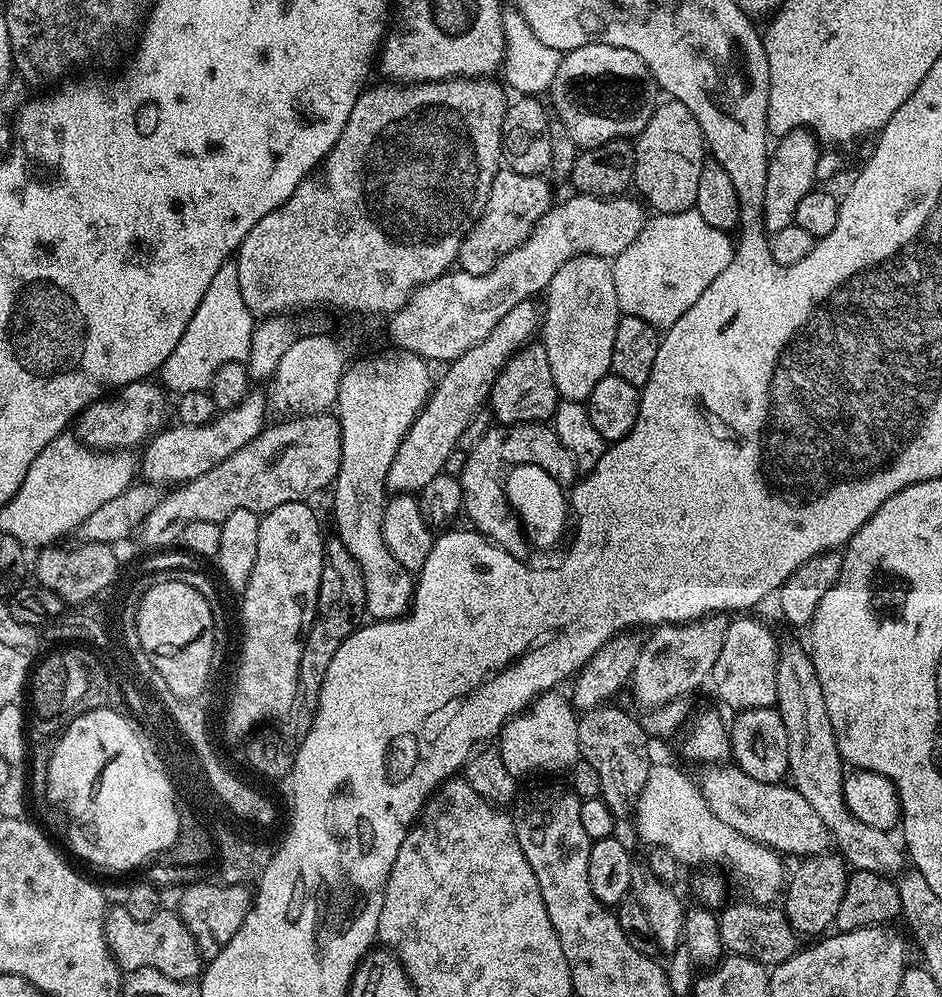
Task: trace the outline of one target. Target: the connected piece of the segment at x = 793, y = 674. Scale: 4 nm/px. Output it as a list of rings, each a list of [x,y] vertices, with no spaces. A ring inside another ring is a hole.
[[[783,643],[779,649],[778,698],[775,705],[782,714],[782,722],[786,727],[788,776],[791,785],[802,794],[806,802],[809,802],[818,818],[822,818],[822,822],[831,832],[831,839],[834,841],[835,847],[840,847],[837,848],[839,855],[843,856],[853,869],[873,872],[889,878],[899,877],[906,868],[906,852],[901,841],[897,837],[895,840],[895,835],[878,830],[874,826],[866,826],[866,822],[858,822],[858,818],[854,818],[854,814],[850,814],[844,806],[846,765],[844,759],[840,757],[840,751],[836,745],[836,731],[830,722],[830,714],[826,714],[826,698],[822,698],[822,686],[816,679],[811,655],[805,647],[803,649],[798,644],[784,645]]]

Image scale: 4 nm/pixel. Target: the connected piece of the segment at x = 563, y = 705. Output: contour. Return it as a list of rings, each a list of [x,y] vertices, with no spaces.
[[[549,690],[538,696],[531,707],[512,717],[498,734],[502,762],[517,780],[536,774],[564,772],[581,759],[578,746],[579,717],[569,697],[559,692]]]

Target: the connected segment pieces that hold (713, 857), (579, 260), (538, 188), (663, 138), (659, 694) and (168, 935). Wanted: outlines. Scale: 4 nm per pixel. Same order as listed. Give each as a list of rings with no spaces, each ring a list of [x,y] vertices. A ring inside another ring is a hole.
[[[653,763],[646,786],[636,799],[635,816],[636,830],[645,840],[645,845],[666,846],[666,850],[670,850],[670,854],[674,854],[674,858],[684,866],[688,864],[724,864],[725,870],[744,887],[744,892],[748,895],[745,897],[761,906],[775,905],[781,899],[786,887],[786,870],[784,872],[783,864],[785,861],[781,853],[768,848],[765,844],[759,844],[746,838],[746,834],[738,834],[734,826],[726,826],[726,822],[722,822],[722,818],[718,818],[718,814],[714,814],[714,810],[710,810],[710,806],[702,798],[697,781],[693,777],[691,780],[682,769],[675,768],[672,764]]]
[[[585,254],[570,258],[554,274],[546,289],[547,308],[542,314],[542,343],[546,358],[550,358],[550,374],[554,374],[554,386],[565,400],[587,401],[588,395],[602,382],[604,376],[612,372],[614,354],[614,330],[618,330],[621,318],[618,293],[614,290],[612,265],[603,256]]]
[[[502,170],[490,186],[490,198],[476,220],[476,225],[466,234],[458,257],[459,271],[466,274],[486,274],[507,252],[514,250],[531,236],[536,223],[554,207],[552,188],[543,175],[527,176]]]
[[[671,98],[665,99],[665,101],[665,104],[664,101],[657,103],[650,122],[646,122],[646,126],[639,136],[635,137],[634,188],[641,192],[639,195],[646,201],[647,207],[656,208],[652,210],[657,213],[687,212],[696,207],[698,178],[702,174],[702,166],[706,163],[706,145],[702,130],[698,126],[698,118],[694,118],[694,114],[690,114],[690,110],[686,110],[686,106],[682,106],[682,102]]]
[[[717,614],[693,620],[691,624],[661,624],[647,633],[638,662],[632,671],[630,691],[648,710],[661,708],[672,700],[687,697],[687,692],[700,688],[711,677],[714,662],[726,642],[726,630],[730,620],[727,615]]]
[[[112,906],[104,917],[104,933],[112,957],[125,973],[137,972],[140,968],[153,968],[166,978],[195,981],[201,975],[206,960],[196,945],[196,939],[184,925],[184,919],[175,911],[162,910],[146,922],[134,922],[126,910]]]

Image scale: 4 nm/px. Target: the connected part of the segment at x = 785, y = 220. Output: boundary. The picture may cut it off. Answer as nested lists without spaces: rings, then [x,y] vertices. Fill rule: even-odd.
[[[799,128],[775,141],[768,157],[768,173],[764,187],[764,231],[771,234],[786,230],[794,224],[794,210],[806,194],[817,187],[818,160],[822,148],[815,136],[807,128]]]

